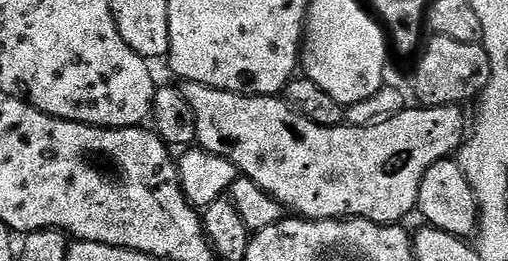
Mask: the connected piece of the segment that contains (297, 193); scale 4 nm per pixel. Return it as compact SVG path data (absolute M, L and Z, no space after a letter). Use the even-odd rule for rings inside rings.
M191 81L185 82L180 91L188 99L192 115L196 115L197 144L231 161L241 176L252 179L256 187L279 201L283 210L307 221L362 217L377 225L405 222L405 217L415 212L420 183L428 175L428 167L453 158L468 136L468 117L457 105L407 107L372 125L343 123L324 127L297 113L289 101L278 95L251 97Z

